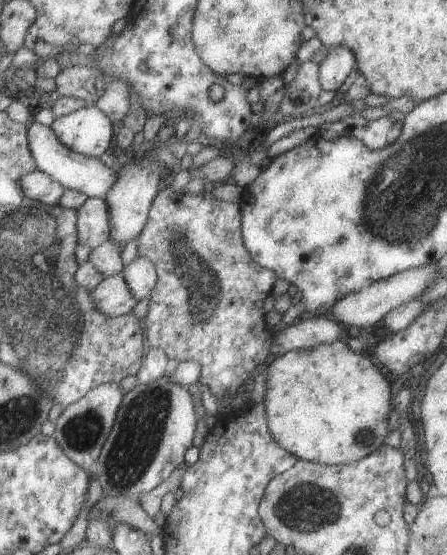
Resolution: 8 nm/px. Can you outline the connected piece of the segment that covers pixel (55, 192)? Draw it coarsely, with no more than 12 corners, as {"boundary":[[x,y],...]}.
{"boundary":[[40,169],[24,175],[24,195],[58,206],[65,189]]}

